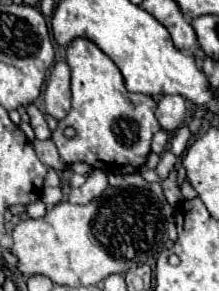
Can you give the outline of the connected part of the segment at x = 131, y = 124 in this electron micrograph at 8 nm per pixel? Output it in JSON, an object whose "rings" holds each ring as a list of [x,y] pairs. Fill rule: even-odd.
{"rings":[[[74,39],[68,45],[66,61],[72,69],[72,109],[52,131],[52,141],[56,143],[60,157],[66,163],[84,161],[104,173],[126,175],[138,171],[150,153],[154,131],[160,129],[154,115],[156,101],[148,95],[132,95],[114,61],[88,39]],[[66,127],[76,129],[74,139],[64,137],[62,131]],[[96,161],[102,165],[96,165]]]}

